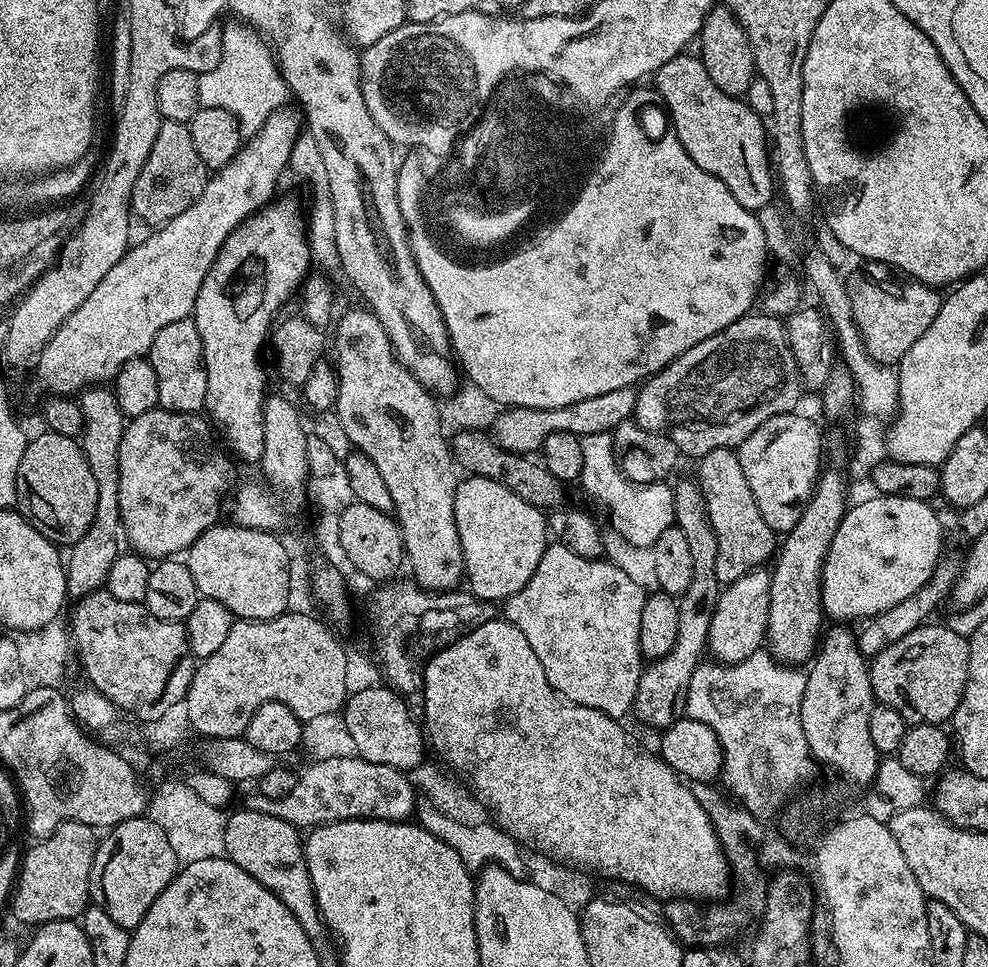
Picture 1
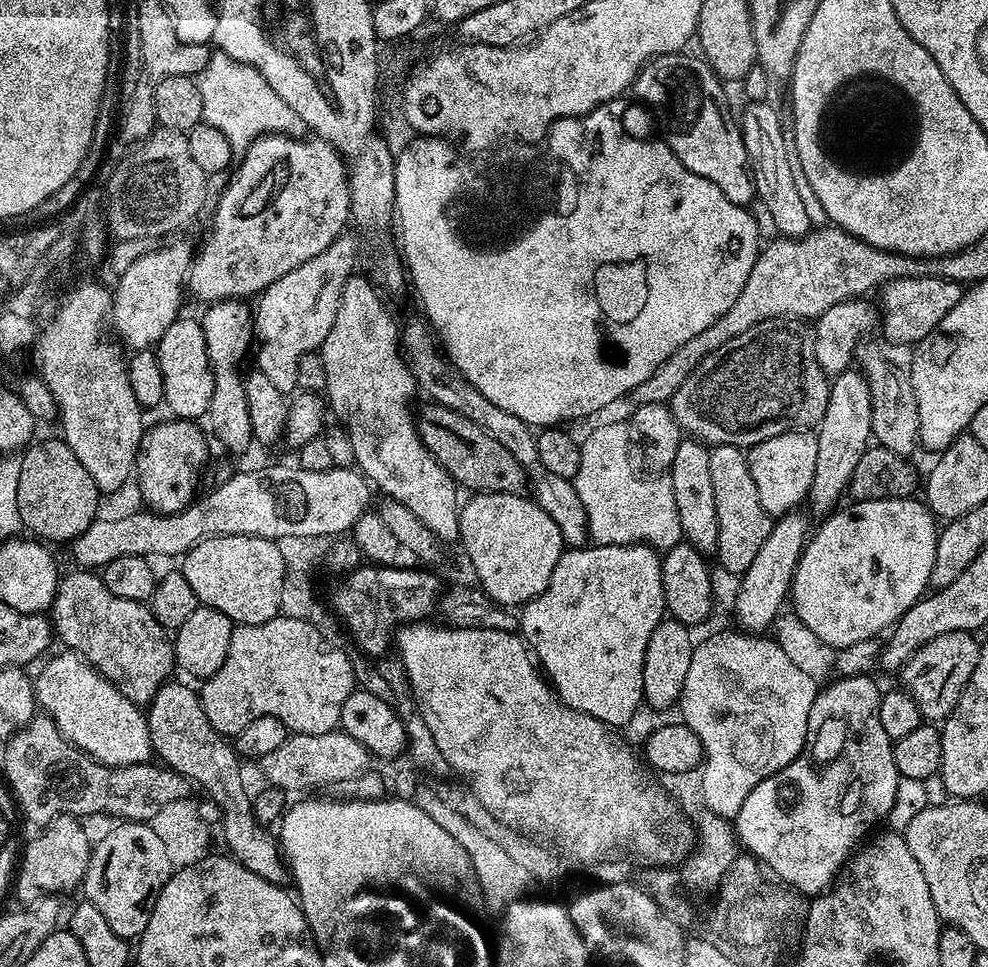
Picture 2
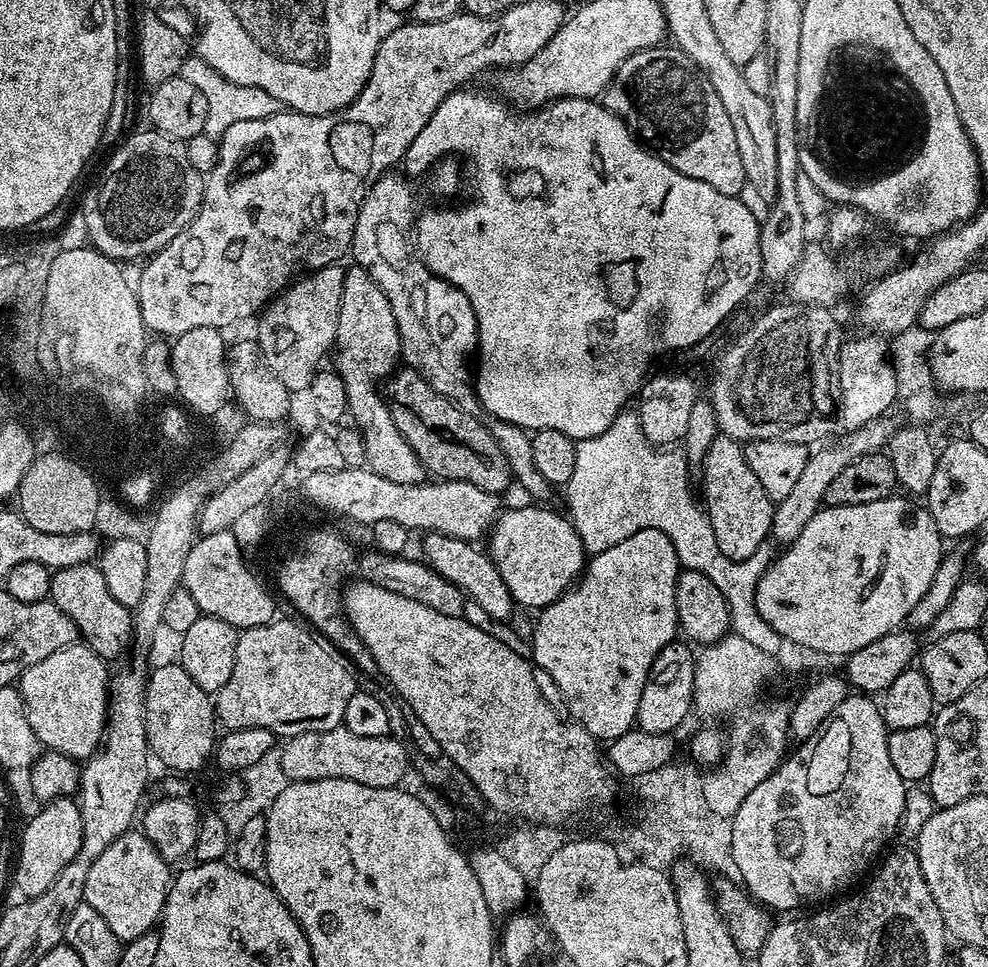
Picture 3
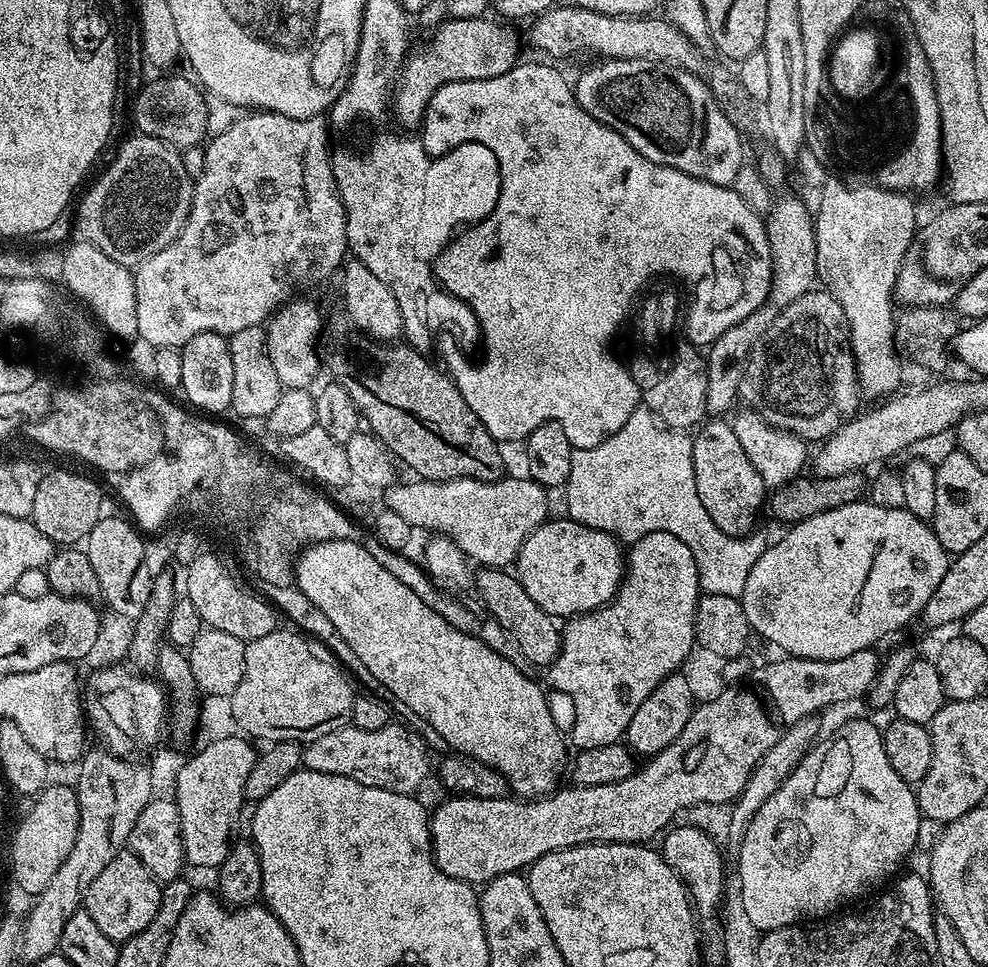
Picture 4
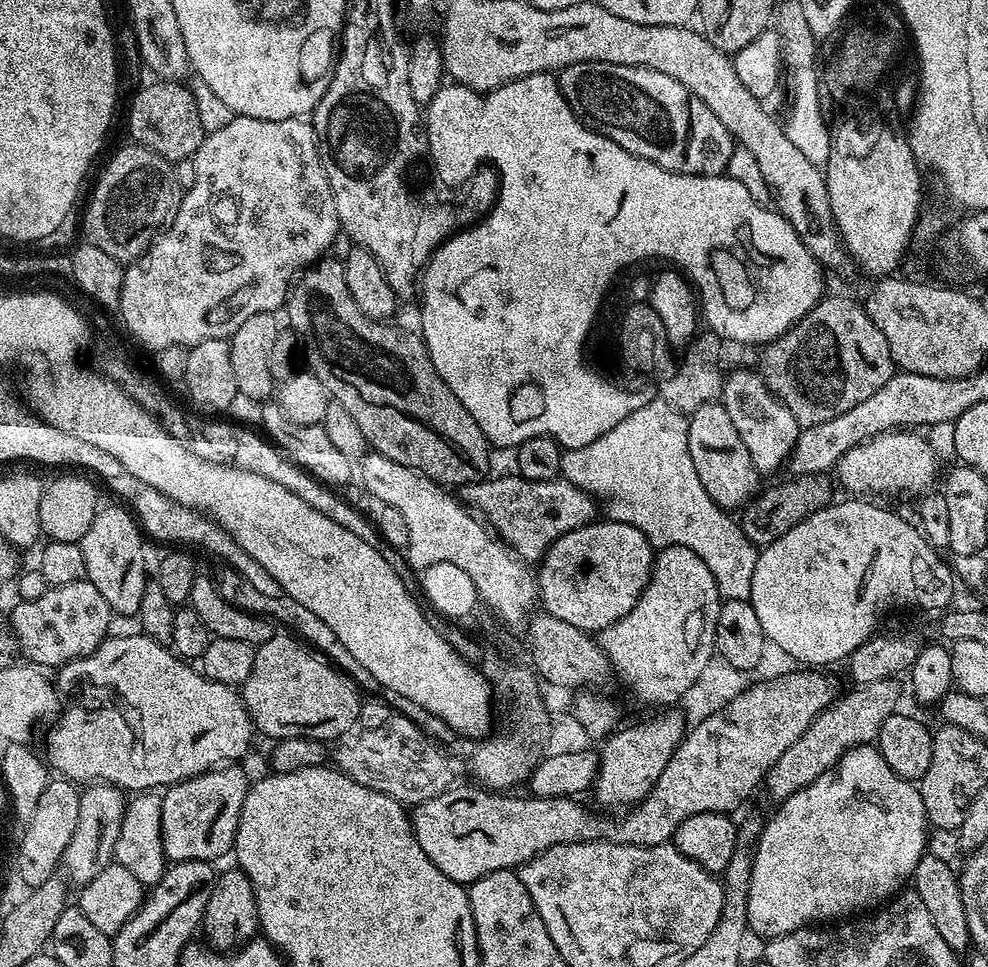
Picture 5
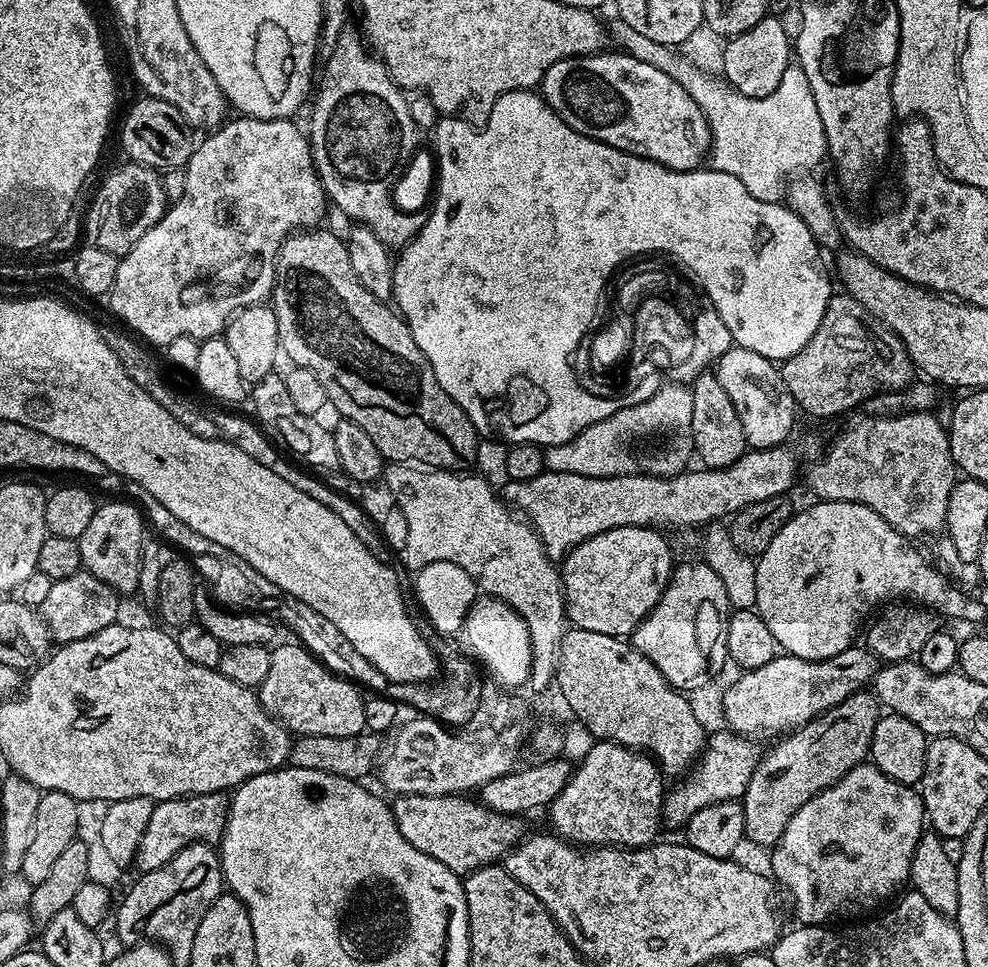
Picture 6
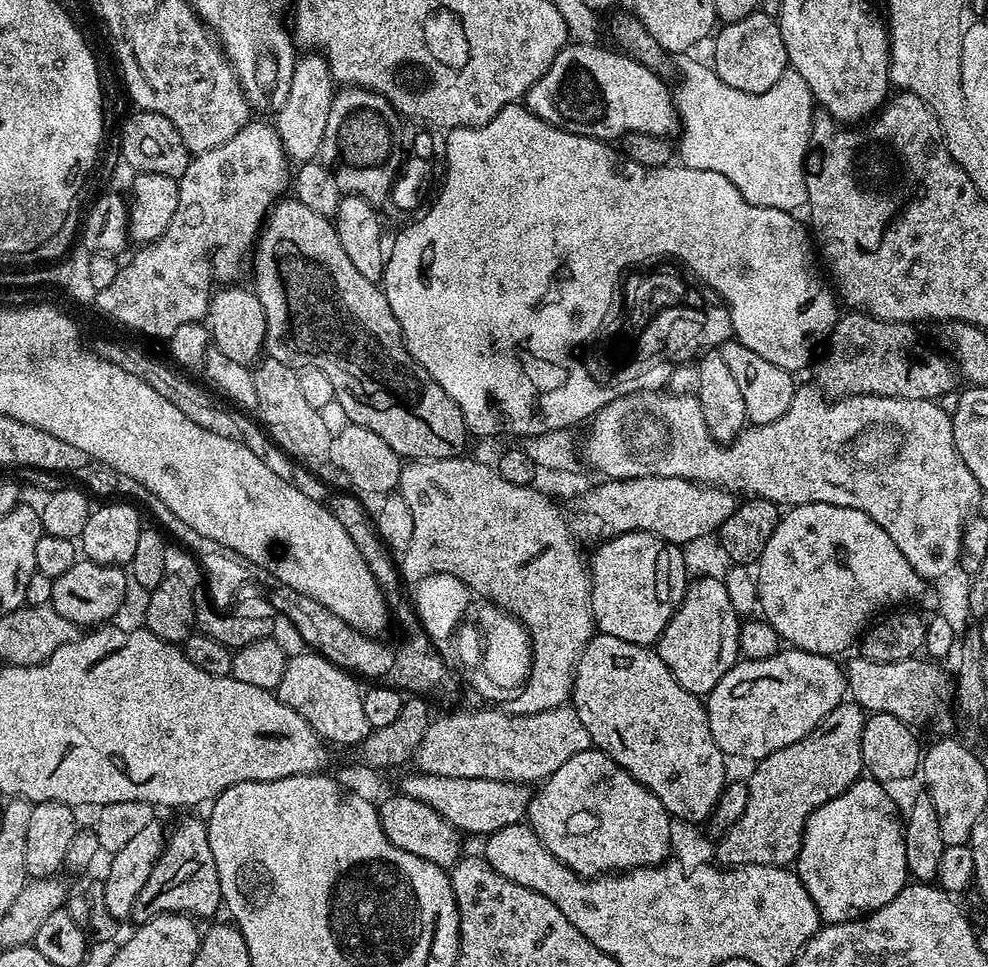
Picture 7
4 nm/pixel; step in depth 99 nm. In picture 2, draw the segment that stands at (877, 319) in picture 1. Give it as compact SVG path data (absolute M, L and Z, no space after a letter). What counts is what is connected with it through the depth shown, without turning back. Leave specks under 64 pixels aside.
M898 278L879 289L878 316L882 321L882 332L888 340L896 344L915 346L925 340L930 333L936 331L938 322L958 306L962 295L961 285L953 280L942 278Z

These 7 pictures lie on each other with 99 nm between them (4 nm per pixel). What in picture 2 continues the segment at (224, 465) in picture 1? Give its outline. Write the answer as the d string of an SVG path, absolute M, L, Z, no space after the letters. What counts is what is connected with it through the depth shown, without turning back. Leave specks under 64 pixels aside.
M167 419L145 431L136 456L134 484L140 487L140 496L151 511L178 514L197 499L196 483L200 480L200 471L208 464L210 440L197 421Z

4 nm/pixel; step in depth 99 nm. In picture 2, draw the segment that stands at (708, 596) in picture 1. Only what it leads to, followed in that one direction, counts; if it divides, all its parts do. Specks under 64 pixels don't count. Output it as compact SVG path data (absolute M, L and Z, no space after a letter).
M681 439L668 471L678 509L679 526L685 541L705 556L715 553L718 542L718 510L714 507L714 486L710 482L710 450L701 441Z

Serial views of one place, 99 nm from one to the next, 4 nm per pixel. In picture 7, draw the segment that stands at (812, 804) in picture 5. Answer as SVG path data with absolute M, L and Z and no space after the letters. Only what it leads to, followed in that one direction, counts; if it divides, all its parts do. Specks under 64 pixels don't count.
M855 780L847 790L838 794L838 798L830 798L830 802L818 806L818 810L814 810L804 823L804 837L794 871L802 886L806 886L824 924L845 924L847 920L876 912L909 883L902 816L896 813L896 804L888 791L878 780Z

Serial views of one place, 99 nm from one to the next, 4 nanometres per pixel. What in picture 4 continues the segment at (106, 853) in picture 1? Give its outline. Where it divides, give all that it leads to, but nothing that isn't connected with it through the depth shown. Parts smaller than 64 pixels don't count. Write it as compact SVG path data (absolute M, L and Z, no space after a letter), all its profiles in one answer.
M125 850L118 853L114 862L110 862L110 866L106 866L106 870L102 870L102 874L98 874L98 878L94 878L94 882L90 882L88 892L84 895L82 908L83 911L90 914L90 918L94 918L94 923L102 930L102 934L106 934L106 938L123 942L134 938L134 934L138 934L138 930L146 930L146 926L150 926L154 914L158 914L161 891L161 881L153 878L150 870L146 870L146 866L142 866L142 862L131 850Z

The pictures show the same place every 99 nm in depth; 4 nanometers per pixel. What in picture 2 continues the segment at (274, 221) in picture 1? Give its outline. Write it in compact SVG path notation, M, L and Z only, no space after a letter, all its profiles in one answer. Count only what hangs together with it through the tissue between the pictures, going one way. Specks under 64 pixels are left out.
M223 300L223 301L217 301L213 305L209 305L205 311L206 314L203 316L201 315L200 321L203 326L203 334L206 338L206 348L207 348L207 356L210 358L211 366L212 366L212 373L214 374L214 394L211 395L211 406L209 408L206 422L210 424L208 425L209 433L211 434L211 437L215 440L215 438L222 444L224 444L228 449L234 451L234 452L242 452L244 451L251 443L254 442L254 437L252 435L252 427L250 426L250 410L249 410L249 402L246 400L246 392L245 392L245 386L243 382L243 375L242 371L240 372L239 366L246 354L246 350L248 351L251 349L252 341L253 341L253 311L251 310L251 307L249 308L245 305L247 304L245 301L239 300L239 301L233 301L233 300Z

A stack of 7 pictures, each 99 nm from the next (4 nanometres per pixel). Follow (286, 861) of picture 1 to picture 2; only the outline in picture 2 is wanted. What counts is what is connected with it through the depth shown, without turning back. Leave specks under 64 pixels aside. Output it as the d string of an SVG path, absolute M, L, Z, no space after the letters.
M176 678L169 679L168 683L158 690L158 694L153 698L152 703L147 705L146 715L148 718L148 737L152 743L153 753L167 767L172 768L178 774L182 774L187 780L200 784L208 791L208 796L220 808L225 808L224 812L224 840L228 843L227 851L232 859L237 860L246 870L254 870L258 878L266 878L266 882L274 882L283 885L289 879L290 873L284 863L284 857L280 850L277 837L272 836L267 827L256 822L256 815L252 812L252 802L246 791L242 788L241 775L239 770L242 765L241 757L235 747L222 735L214 726L210 726L210 718L206 718L206 710L202 710L200 693L195 687L187 688L184 684L179 684Z

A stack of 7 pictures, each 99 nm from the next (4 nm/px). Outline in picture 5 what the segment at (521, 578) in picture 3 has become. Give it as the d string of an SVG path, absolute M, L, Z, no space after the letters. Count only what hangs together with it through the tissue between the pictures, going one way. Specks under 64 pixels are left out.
M597 519L581 528L570 530L570 534L562 534L548 548L547 554L538 564L538 600L543 611L554 618L562 618L562 622L570 622L570 626L578 626L578 630L589 634L599 634L614 622L618 622L638 602L638 598L646 590L648 579L652 576L654 549L652 543L634 526L626 522Z

